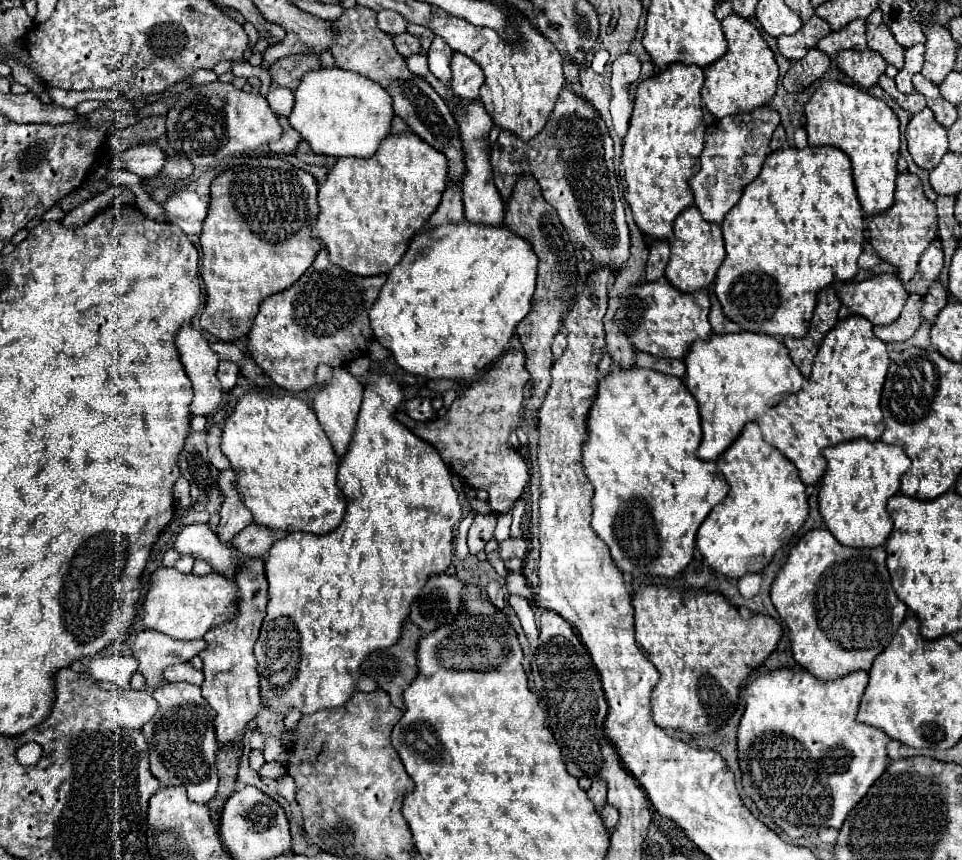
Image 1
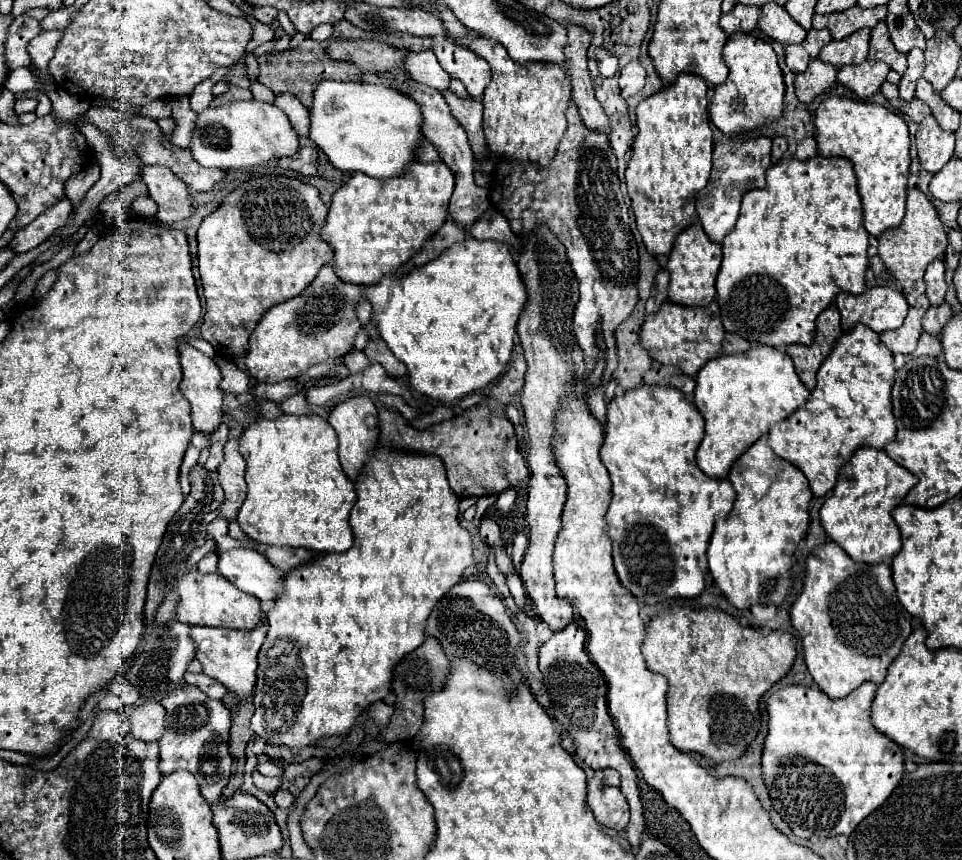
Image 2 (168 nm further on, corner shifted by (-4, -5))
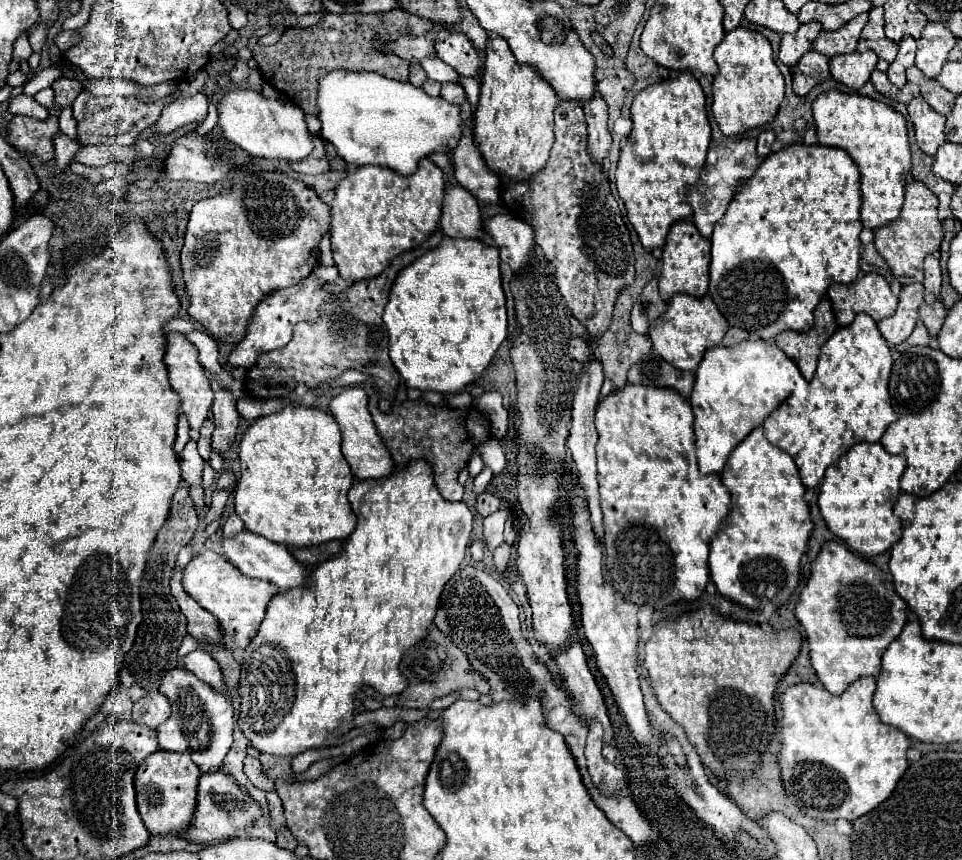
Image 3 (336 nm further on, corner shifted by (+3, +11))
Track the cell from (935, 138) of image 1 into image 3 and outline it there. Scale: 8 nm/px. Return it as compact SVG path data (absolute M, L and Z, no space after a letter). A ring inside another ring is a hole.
M918 96L908 104L908 116L912 118L914 130L916 130L916 144L918 148L928 154L934 156L938 146L946 140L944 138L944 124L946 118L938 112L934 112L928 102Z

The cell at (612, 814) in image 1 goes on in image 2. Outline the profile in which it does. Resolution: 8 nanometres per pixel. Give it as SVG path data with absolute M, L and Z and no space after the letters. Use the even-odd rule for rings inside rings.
M597 770L587 782L587 804L599 824L625 830L629 822L629 804L619 788L603 784L603 772Z

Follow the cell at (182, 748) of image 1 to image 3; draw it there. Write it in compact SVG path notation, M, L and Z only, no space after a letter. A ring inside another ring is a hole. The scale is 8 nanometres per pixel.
M186 668L170 670L160 684L160 692L170 700L172 706L170 718L156 728L160 748L168 752L190 754L190 758L194 760L194 764L200 768L202 774L216 772L232 744L232 728L234 728L232 702Z

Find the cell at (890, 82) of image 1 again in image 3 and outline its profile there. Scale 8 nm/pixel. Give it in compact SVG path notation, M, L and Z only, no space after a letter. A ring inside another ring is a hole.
M874 70L870 80L872 80L874 88L876 88L880 94L884 94L884 96L890 96L890 98L894 98L894 100L896 100L898 88L894 88L894 86L890 84L890 80L888 80L888 76L886 76L884 72L878 72L878 70Z

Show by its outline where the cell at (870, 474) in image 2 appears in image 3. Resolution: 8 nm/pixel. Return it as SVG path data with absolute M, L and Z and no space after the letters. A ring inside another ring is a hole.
M860 442L826 470L818 506L830 532L850 550L862 556L874 556L886 552L902 536L902 524L894 516L892 506L900 496L900 476L904 468L906 458L902 454L894 456L886 452L880 442Z

